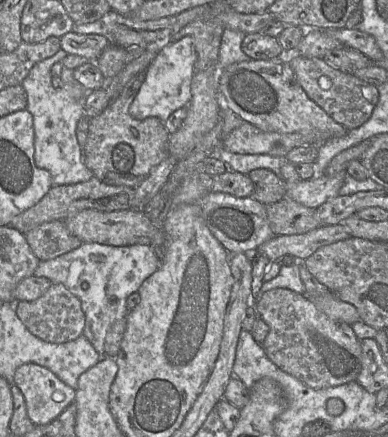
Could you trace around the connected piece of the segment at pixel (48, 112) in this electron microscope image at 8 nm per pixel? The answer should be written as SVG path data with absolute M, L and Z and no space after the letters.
M60 49L55 55L35 64L22 86L27 95L27 110L33 116L34 160L39 168L51 174L52 186L71 185L90 180L94 174L83 161L76 128L85 114L85 99L89 92L74 78L74 72L63 66L60 76L52 76L51 68L68 53Z

